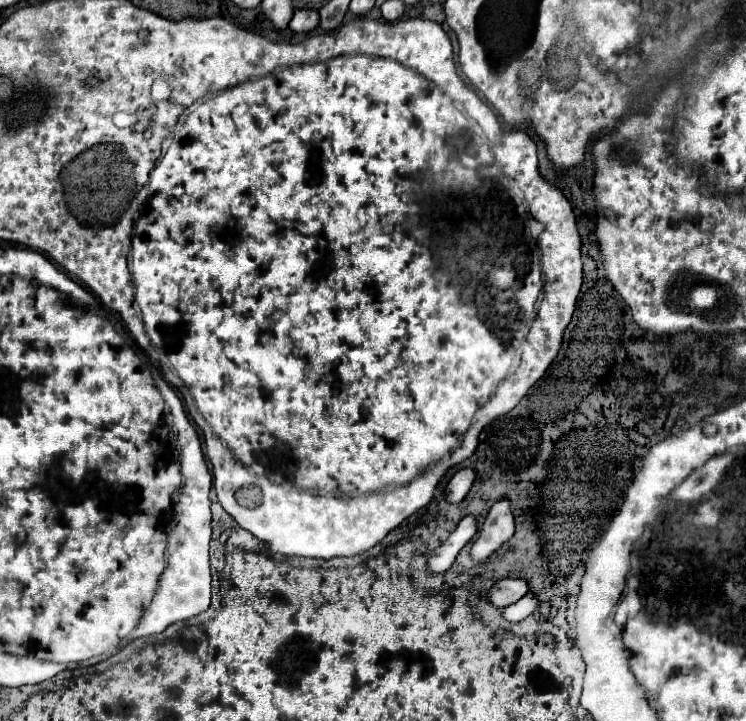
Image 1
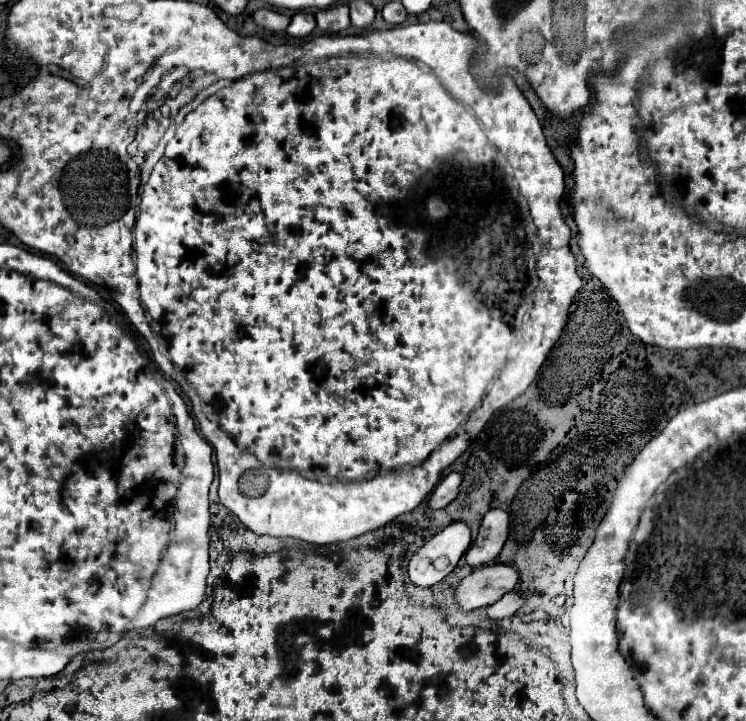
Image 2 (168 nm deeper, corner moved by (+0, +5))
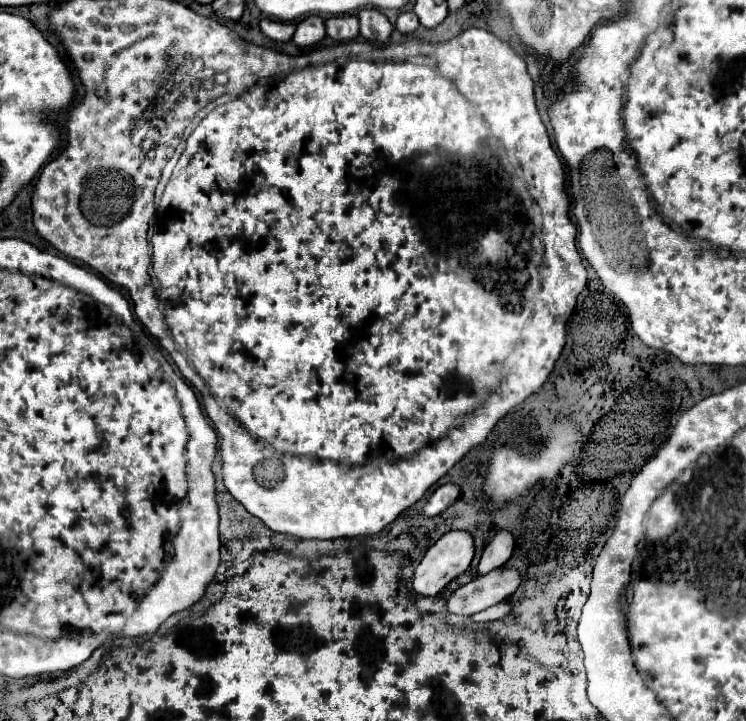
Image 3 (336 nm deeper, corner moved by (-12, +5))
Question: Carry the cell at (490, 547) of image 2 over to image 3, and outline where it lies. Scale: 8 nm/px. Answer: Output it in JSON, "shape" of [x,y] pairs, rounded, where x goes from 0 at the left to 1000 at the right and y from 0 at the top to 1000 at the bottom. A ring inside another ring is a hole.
{"shape":[[[670,734],[662,742],[662,748],[651,756],[651,761],[646,767],[646,775],[643,775],[643,784],[641,784],[641,795],[649,798],[660,789],[673,786],[686,773],[686,764],[689,764],[689,748],[686,748],[684,736]]]}

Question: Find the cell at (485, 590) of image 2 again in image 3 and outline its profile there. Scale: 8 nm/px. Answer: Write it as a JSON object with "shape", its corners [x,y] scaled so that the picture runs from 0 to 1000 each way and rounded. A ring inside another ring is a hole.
{"shape":[[[668,786],[651,798],[635,800],[627,811],[611,817],[601,831],[601,847],[630,856],[670,834],[678,834],[697,814],[700,798],[689,786]]]}

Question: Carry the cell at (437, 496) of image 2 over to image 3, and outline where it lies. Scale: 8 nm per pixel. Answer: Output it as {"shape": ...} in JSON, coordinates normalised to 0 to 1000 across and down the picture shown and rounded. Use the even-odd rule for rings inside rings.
{"shape":[[[611,670],[590,673],[590,675],[579,684],[579,689],[574,692],[574,698],[568,700],[566,712],[568,712],[571,717],[584,717],[584,714],[590,714],[592,709],[598,709],[614,689],[617,689],[617,673],[611,673]]]}

